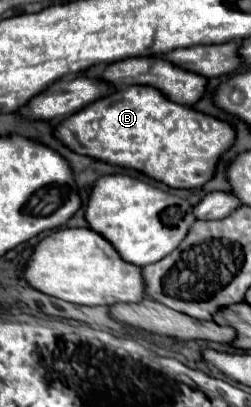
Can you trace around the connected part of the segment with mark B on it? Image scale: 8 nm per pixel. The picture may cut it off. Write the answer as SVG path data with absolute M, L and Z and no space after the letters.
M131 86L71 114L55 126L55 136L79 154L127 166L171 188L201 188L215 174L219 158L235 144L235 126L195 108L171 102L163 92Z

